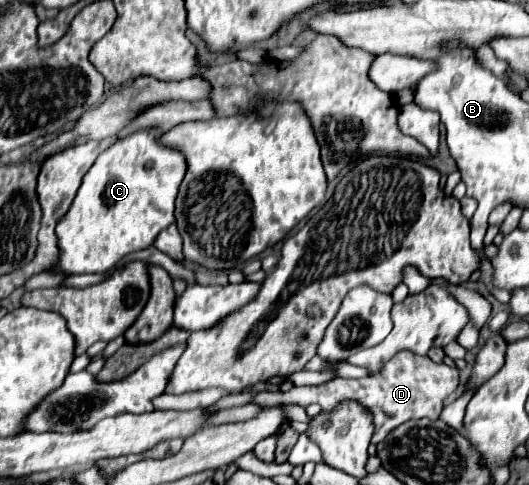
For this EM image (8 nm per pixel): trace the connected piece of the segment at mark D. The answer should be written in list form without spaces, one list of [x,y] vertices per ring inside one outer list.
[[[400,352],[392,360],[388,360],[378,374],[372,374],[368,378],[334,378],[322,386],[302,386],[292,388],[290,392],[260,392],[252,398],[252,404],[258,406],[276,406],[276,404],[320,404],[322,410],[334,410],[334,406],[340,406],[346,400],[358,400],[360,406],[372,412],[374,416],[374,436],[372,444],[382,442],[396,426],[408,420],[418,418],[430,418],[438,420],[444,400],[458,388],[458,368],[450,368],[446,364],[436,364],[428,356],[416,356],[412,352]]]

